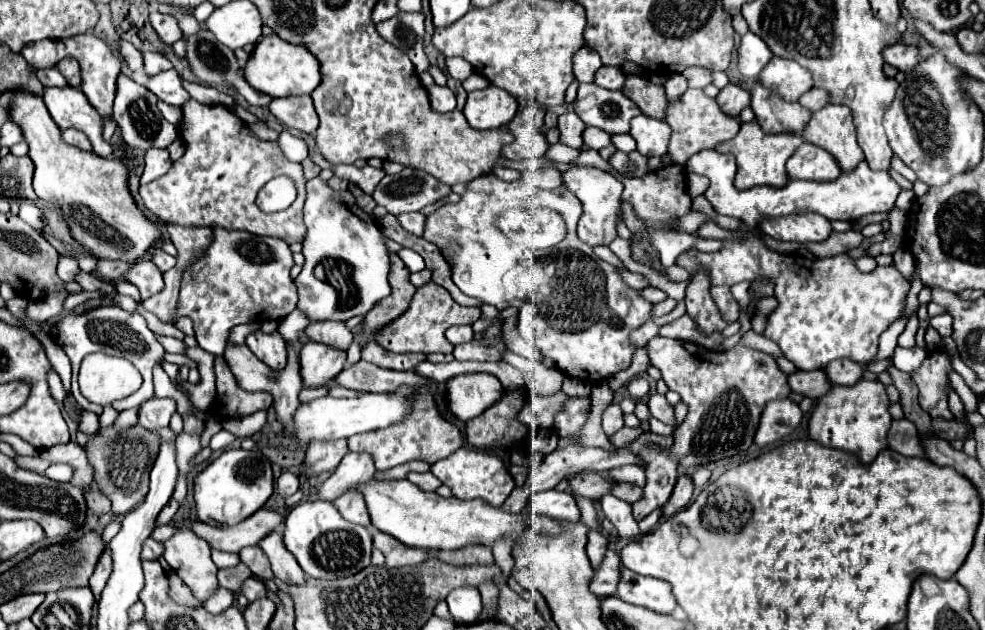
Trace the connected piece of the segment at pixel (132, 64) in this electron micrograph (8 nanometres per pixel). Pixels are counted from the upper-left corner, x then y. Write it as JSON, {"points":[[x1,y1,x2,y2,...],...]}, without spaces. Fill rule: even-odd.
{"points":[[119,41,119,51,123,55,123,59,127,61,129,69,131,71,137,71,137,69,143,69,143,55,127,41]]}

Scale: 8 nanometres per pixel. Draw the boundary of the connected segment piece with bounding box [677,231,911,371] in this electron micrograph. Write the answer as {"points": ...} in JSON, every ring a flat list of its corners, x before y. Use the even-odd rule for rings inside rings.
{"points":[[737,231,745,241,723,241,725,247,717,253,701,253,701,251,689,251,681,253,677,257,677,263,683,265,691,275,707,267,711,271,711,285,735,285,737,281,745,279,767,279,775,285,775,297,779,301,779,307,769,315,769,339,775,341,783,355,801,371,815,371,827,367,833,359,853,359,859,363,869,363,879,351,879,335,895,321,899,319,901,311,905,309,905,299,911,289,909,281,895,269,895,267,877,267,871,273,861,273,851,257,829,257,829,259,815,259,813,267,807,263,805,267,795,265,793,255,779,255,763,245,759,237,747,235]]}

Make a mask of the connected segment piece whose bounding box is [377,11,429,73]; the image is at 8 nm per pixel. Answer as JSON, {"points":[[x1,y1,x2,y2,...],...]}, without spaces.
{"points":[[397,13,395,17,377,23,377,33,409,55,417,73,429,69,423,53,423,13]]}

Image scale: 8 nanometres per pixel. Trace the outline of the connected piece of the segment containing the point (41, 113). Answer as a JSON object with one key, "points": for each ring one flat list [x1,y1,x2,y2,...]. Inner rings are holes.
{"points":[[17,89,11,121,19,123,29,145,29,157,35,163,33,189,37,197,61,207,71,235,95,257,137,261,161,239,159,229,137,209,127,189,127,167,117,159,105,159,93,151,67,145,41,97]]}

